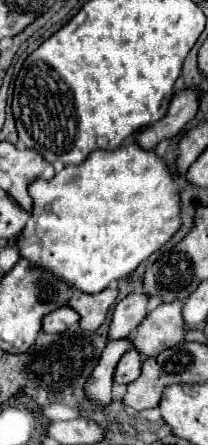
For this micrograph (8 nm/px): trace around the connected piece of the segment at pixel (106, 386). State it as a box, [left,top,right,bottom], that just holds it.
[85,339,131,407]

